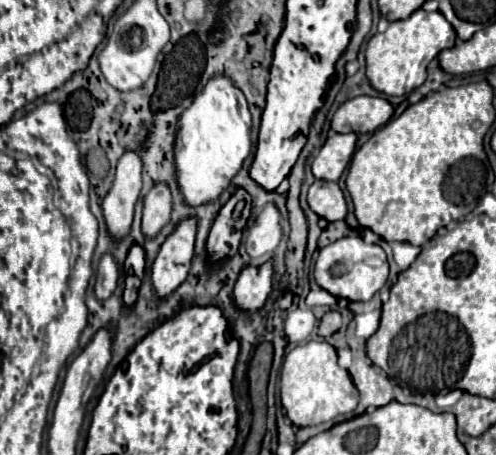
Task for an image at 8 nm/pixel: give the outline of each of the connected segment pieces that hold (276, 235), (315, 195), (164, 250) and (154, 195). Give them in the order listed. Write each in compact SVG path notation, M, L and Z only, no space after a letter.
M267 203L261 213L255 219L255 225L249 229L247 235L247 253L257 259L257 257L265 257L271 255L275 251L275 247L281 241L281 225L279 225L279 209L275 207L275 203Z
M317 179L309 187L309 207L327 221L339 221L347 215L347 203L343 197L343 191L333 181L321 181Z
M187 217L175 225L173 233L161 245L151 275L153 287L159 297L173 293L185 281L191 267L195 235L197 217Z
M155 183L145 195L143 207L143 233L153 237L171 217L171 191L165 183Z

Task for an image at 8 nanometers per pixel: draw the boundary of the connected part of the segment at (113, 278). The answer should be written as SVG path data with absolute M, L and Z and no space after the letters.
M105 253L99 261L97 267L97 283L95 283L95 295L99 299L107 299L111 297L113 289L117 287L117 279L119 279L119 265L113 259L111 253Z

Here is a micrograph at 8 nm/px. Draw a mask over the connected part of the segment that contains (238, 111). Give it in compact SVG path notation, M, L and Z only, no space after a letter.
M215 75L183 111L175 139L175 165L181 193L189 205L215 201L251 153L251 113L243 91L227 77Z

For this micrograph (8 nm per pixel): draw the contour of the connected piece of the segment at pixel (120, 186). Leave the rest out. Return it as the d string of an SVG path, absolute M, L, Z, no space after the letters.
M125 151L117 163L113 187L103 199L103 215L113 237L129 233L133 221L133 207L141 191L143 161L137 151Z

